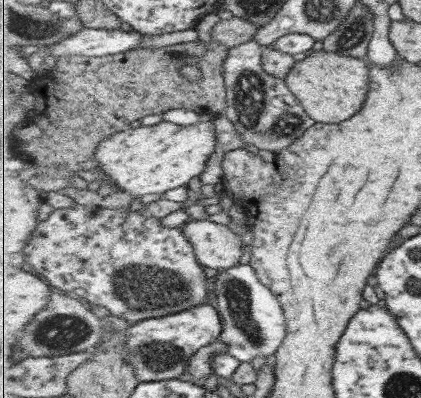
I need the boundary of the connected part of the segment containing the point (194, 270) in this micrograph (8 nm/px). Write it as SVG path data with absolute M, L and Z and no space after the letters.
M77 204L73 208L55 209L33 231L29 246L25 248L26 263L50 285L74 292L79 298L108 309L131 325L137 322L169 316L191 310L195 306L212 302L211 272L197 259L193 243L182 227L167 228L161 218L147 216L143 212L131 212L131 208L95 208Z

